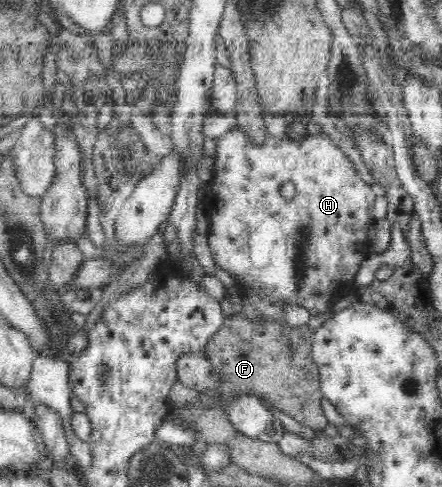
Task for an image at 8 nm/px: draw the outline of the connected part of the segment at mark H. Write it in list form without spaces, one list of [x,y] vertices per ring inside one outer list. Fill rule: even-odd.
[[[236,126],[225,133],[221,138],[217,139],[215,149],[215,177],[209,185],[209,199],[213,201],[215,211],[211,213],[211,228],[208,235],[208,243],[210,252],[212,253],[212,262],[221,269],[228,271],[231,277],[237,280],[243,280],[246,285],[246,292],[244,299],[249,302],[263,317],[269,320],[283,321],[283,308],[282,305],[299,305],[305,307],[310,312],[310,315],[319,315],[320,313],[327,313],[332,311],[331,301],[335,297],[335,293],[339,291],[339,287],[343,283],[349,283],[356,279],[356,273],[360,265],[372,253],[370,251],[371,243],[369,243],[369,227],[373,225],[376,220],[373,216],[373,207],[375,203],[375,193],[371,190],[371,186],[361,180],[352,166],[351,161],[344,155],[343,151],[338,148],[333,141],[325,134],[320,135],[306,135],[298,142],[292,141],[289,137],[283,140],[275,140],[268,137],[263,145],[255,145],[245,136],[243,131],[239,130]],[[284,181],[294,183],[296,195],[291,200],[285,200],[281,196],[280,187]]]

